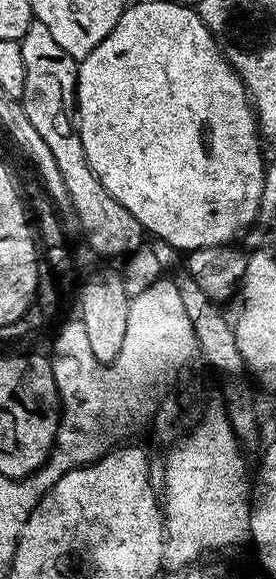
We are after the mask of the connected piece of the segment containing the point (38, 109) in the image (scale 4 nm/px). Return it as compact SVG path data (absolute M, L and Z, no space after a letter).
M35 21L26 29L26 33L19 41L22 49L22 62L26 65L26 89L22 100L24 112L30 125L34 125L34 129L38 129L38 137L42 137L42 141L46 141L46 145L50 145L50 153L54 153L58 173L62 173L62 181L66 181L66 189L70 193L72 215L80 222L80 231L84 234L89 249L96 255L105 255L108 259L116 259L119 255L119 259L131 255L133 251L145 246L146 232L140 222L130 213L130 209L126 209L114 197L110 197L110 193L102 185L102 181L98 181L98 177L92 172L86 161L80 133L74 122L78 115L76 106L77 60L72 59L70 53L66 53L66 49L62 49L62 45L58 45L58 41L54 41L54 37L50 33L50 29L46 29L46 25Z

